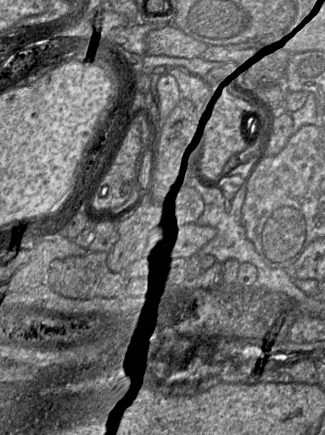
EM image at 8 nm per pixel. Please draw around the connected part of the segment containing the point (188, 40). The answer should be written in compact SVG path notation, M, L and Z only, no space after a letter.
M168 24L162 28L153 29L146 36L146 54L148 55L164 55L176 58L193 59L201 57L208 46L215 45L207 45L200 42L185 34L181 29L177 28L173 24Z

